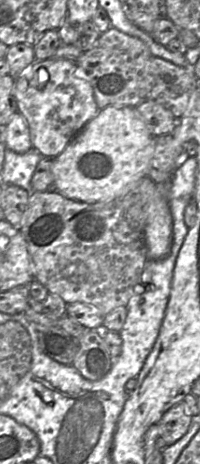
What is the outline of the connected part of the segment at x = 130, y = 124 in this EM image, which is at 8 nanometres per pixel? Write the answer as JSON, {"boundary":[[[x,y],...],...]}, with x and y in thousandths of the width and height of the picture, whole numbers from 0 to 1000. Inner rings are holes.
{"boundary":[[[535,228],[505,235],[490,246],[460,254],[425,272],[380,289],[380,293],[350,304],[320,325],[260,345],[260,373],[270,379],[270,394],[285,403],[285,416],[310,422],[425,438],[485,438],[540,435],[595,422],[625,420],[645,414],[685,392],[740,377],[745,356],[770,330],[770,293],[740,280],[720,256],[685,239],[680,231],[645,228]]]}

